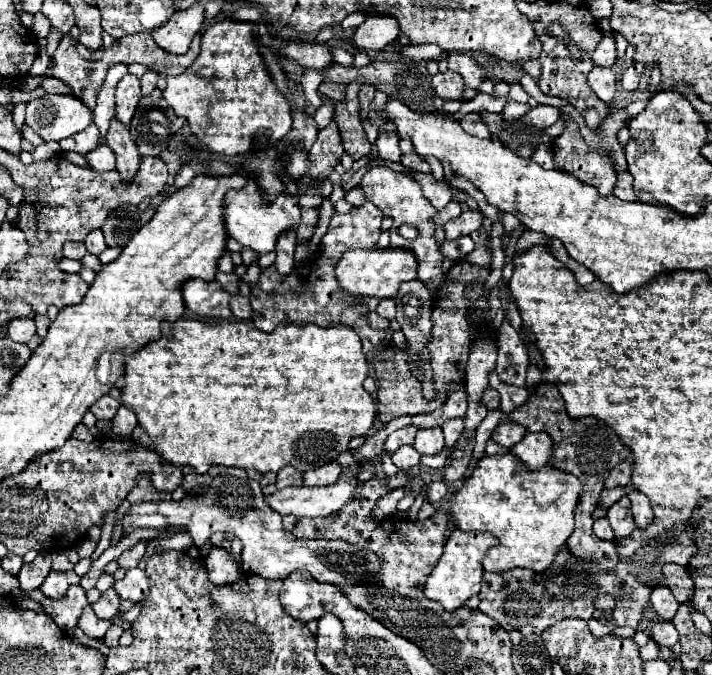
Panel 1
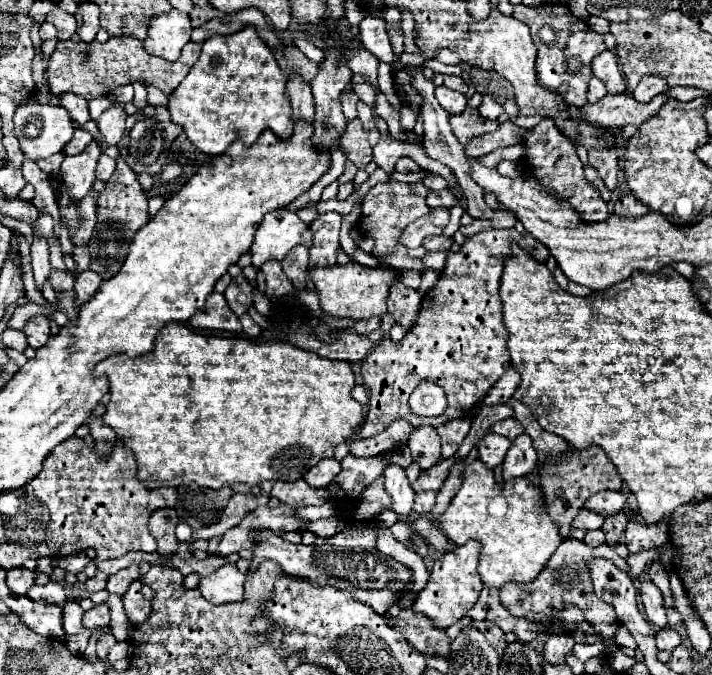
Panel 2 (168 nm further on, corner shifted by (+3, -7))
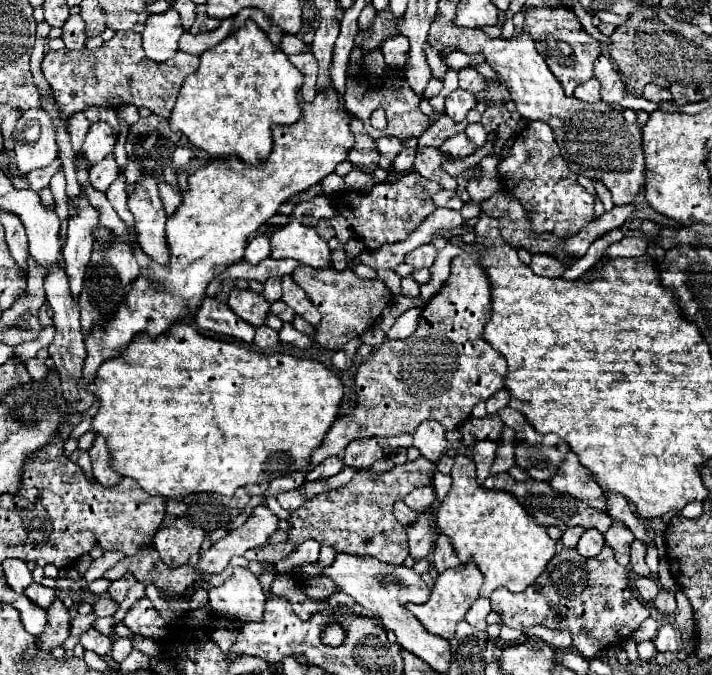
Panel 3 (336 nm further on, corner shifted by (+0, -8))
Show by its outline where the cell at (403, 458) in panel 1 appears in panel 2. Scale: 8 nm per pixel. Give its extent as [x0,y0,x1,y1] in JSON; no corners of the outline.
[384,464,414,518]

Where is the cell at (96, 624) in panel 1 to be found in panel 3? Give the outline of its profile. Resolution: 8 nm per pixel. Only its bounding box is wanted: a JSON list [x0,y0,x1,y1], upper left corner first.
[37,599,71,651]

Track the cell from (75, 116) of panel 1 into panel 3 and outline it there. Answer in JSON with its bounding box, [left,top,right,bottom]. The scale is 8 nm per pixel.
[15,109,57,175]

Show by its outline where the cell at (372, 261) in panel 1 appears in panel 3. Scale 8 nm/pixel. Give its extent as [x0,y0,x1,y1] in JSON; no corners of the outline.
[291,265,393,351]

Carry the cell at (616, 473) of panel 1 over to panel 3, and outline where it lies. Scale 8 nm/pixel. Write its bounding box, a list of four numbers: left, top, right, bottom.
[483,473,613,533]

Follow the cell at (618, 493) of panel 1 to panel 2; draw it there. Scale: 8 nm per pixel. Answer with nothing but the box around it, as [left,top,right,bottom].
[572,508,604,530]

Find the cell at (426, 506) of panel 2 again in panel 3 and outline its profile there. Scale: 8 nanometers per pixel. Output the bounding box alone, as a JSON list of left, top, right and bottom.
[403,485,435,513]

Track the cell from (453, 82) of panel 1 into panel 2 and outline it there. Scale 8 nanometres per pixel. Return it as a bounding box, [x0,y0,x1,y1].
[436,86,466,114]

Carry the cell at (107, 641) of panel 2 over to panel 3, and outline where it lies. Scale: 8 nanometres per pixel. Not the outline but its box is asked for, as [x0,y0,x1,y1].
[79,629,111,657]

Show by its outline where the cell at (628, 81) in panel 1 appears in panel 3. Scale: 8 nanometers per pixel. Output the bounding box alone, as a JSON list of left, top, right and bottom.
[643,83,673,103]

